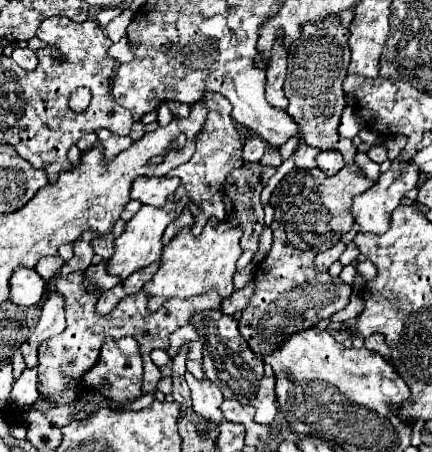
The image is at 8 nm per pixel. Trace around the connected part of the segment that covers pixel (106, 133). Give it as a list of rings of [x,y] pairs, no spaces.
[[[98,130],[96,136],[98,136],[98,140],[100,140],[102,148],[104,148],[104,152],[102,152],[104,160],[108,160],[108,162],[114,160],[114,156],[118,156],[122,150],[132,146],[130,136],[116,136],[110,130]]]

